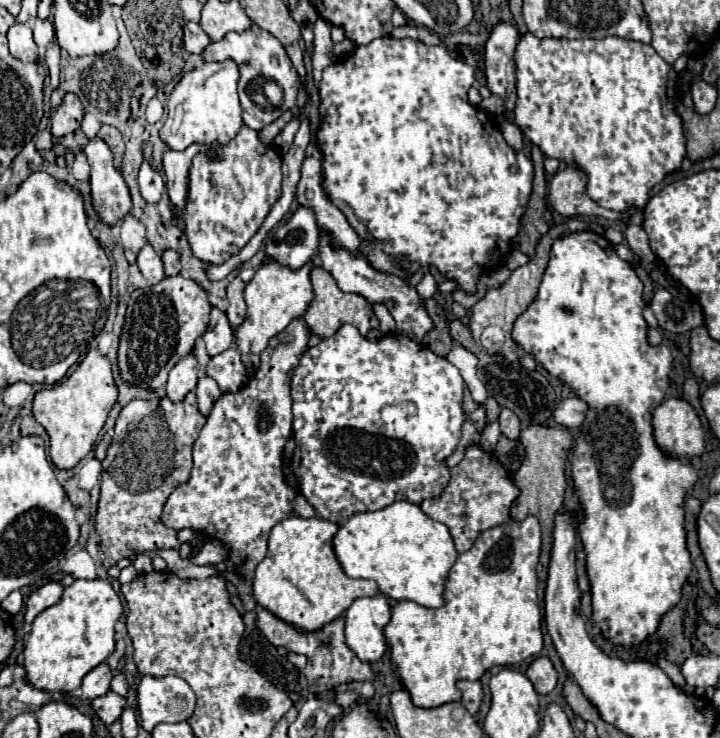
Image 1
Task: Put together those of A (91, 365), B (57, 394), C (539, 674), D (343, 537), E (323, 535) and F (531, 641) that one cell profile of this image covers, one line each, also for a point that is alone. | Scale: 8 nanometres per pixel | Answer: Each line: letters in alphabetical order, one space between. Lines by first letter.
A B
C
D
E
F

